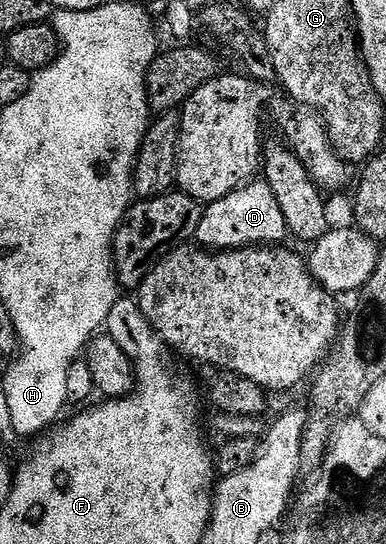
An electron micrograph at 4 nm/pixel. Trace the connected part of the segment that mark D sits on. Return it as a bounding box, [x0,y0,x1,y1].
[195,181,289,253]

